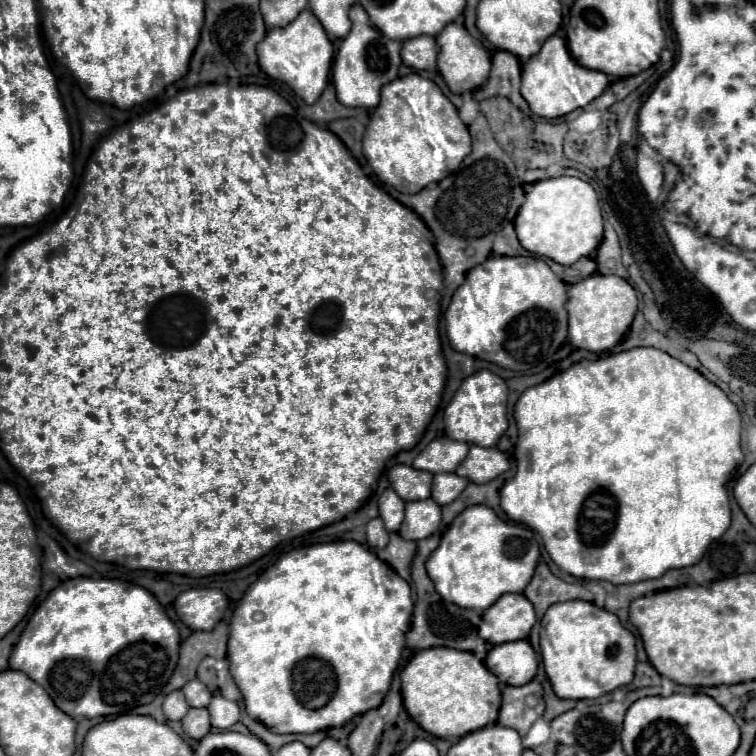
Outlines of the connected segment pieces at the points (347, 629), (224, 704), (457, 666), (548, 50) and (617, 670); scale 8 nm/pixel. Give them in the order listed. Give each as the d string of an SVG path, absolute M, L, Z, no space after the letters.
M356 541L314 543L284 553L246 589L230 621L230 673L244 695L246 713L274 733L316 733L376 709L405 648L412 607L410 585Z
M220 695L212 697L212 701L208 705L208 713L210 713L212 727L216 727L216 729L228 729L240 719L238 703L230 701L230 699L224 699Z
M434 647L418 651L400 673L408 715L434 737L462 737L494 723L500 709L498 677L470 651Z
M552 35L542 45L540 53L530 57L528 63L522 67L520 93L528 101L532 113L546 117L546 119L562 117L574 109L586 107L592 99L602 95L606 87L608 87L608 77L602 71L586 69L578 65L566 47L566 41L558 35Z
M564 601L552 605L542 617L540 649L542 649L542 663L546 675L556 695L562 699L596 699L608 691L614 691L620 685L630 683L634 677L634 665L636 665L634 635L622 627L620 619L614 613L600 609L588 601Z

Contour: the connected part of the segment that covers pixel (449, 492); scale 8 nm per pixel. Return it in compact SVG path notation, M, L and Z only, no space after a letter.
M436 473L432 483L432 497L438 501L438 505L448 505L466 489L466 485L468 479L456 473Z

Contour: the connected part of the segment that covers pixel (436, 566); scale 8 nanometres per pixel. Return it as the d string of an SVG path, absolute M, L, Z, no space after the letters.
M472 505L472 507L466 507L452 521L448 531L442 535L442 543L438 545L436 551L430 553L426 561L426 571L444 601L450 601L458 607L488 609L500 595L524 591L530 577L534 575L538 557L540 557L540 545L532 529L518 523L502 521L488 505Z

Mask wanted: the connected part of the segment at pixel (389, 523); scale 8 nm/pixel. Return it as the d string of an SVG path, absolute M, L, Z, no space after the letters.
M388 487L380 495L378 505L380 505L380 517L384 521L384 527L388 531L398 531L400 523L404 521L404 501L396 495L396 491L392 487Z

